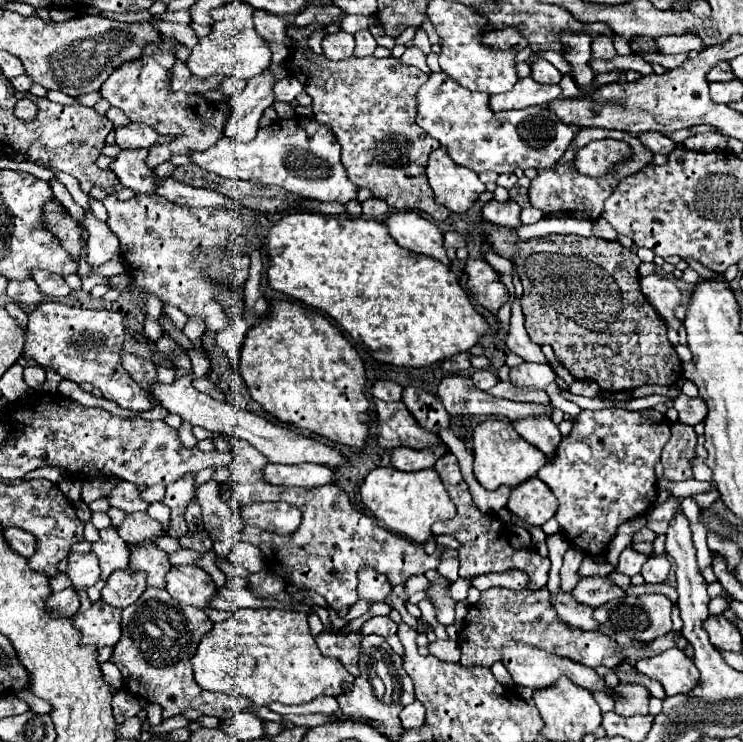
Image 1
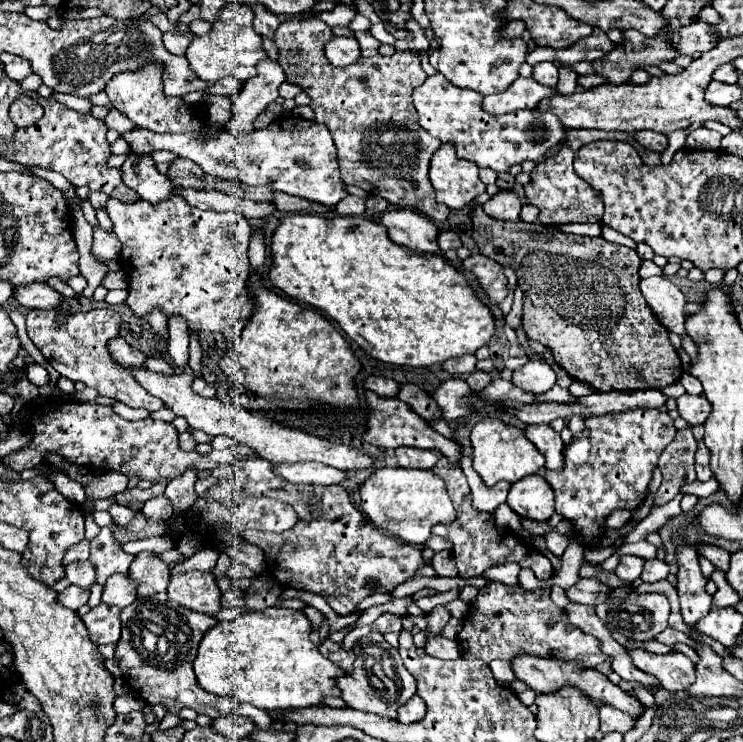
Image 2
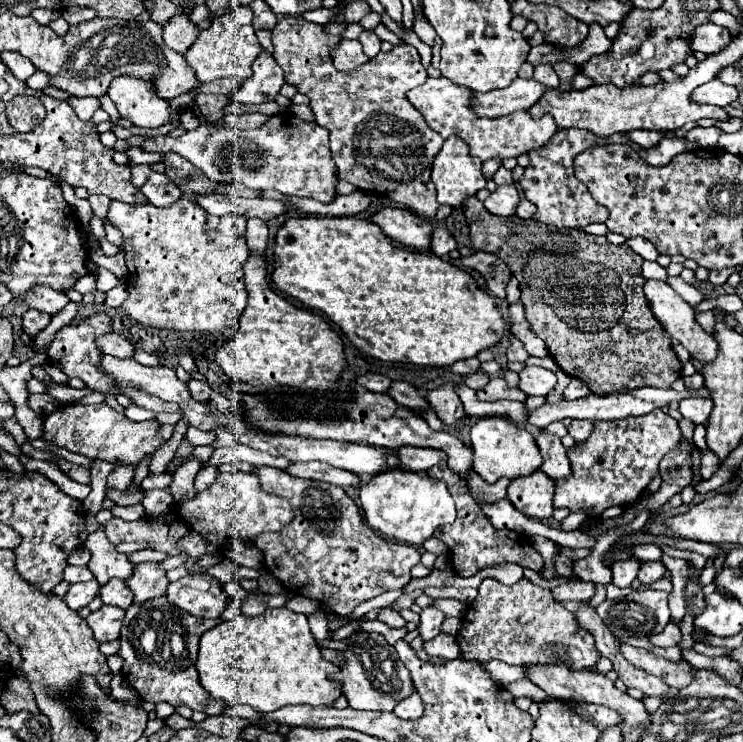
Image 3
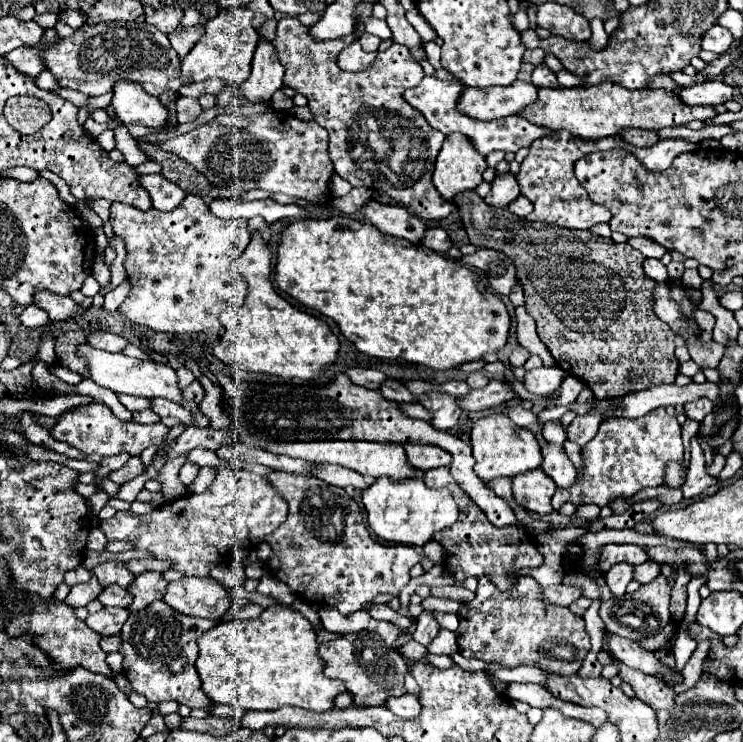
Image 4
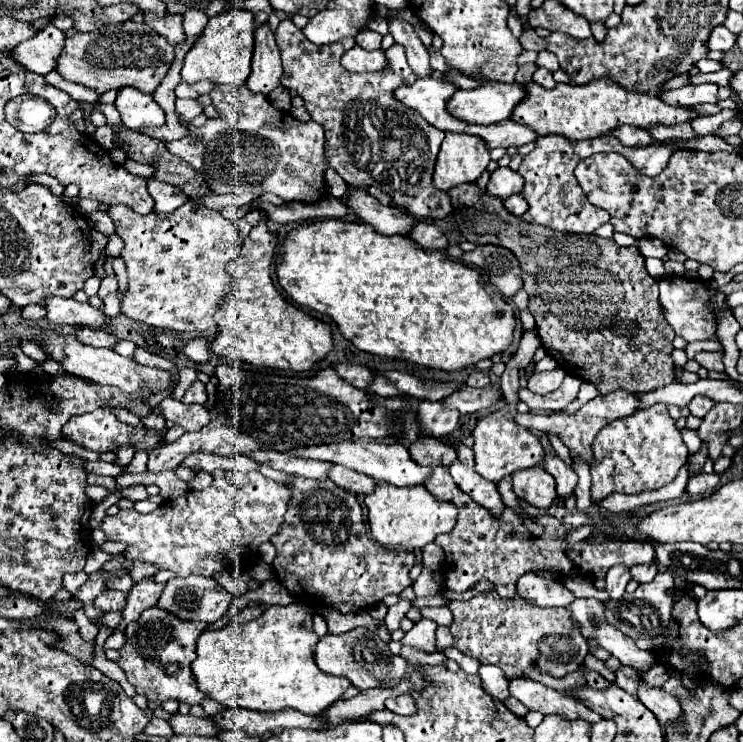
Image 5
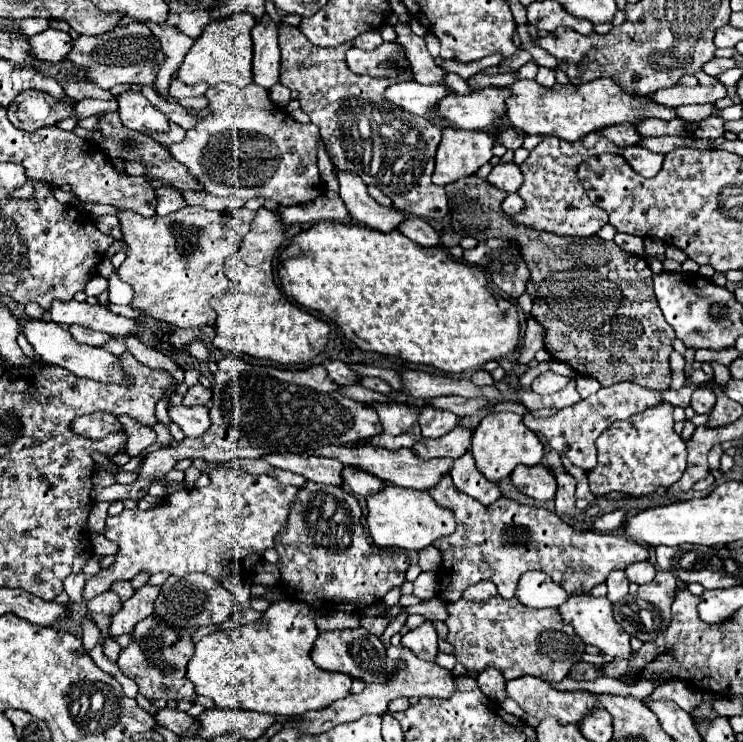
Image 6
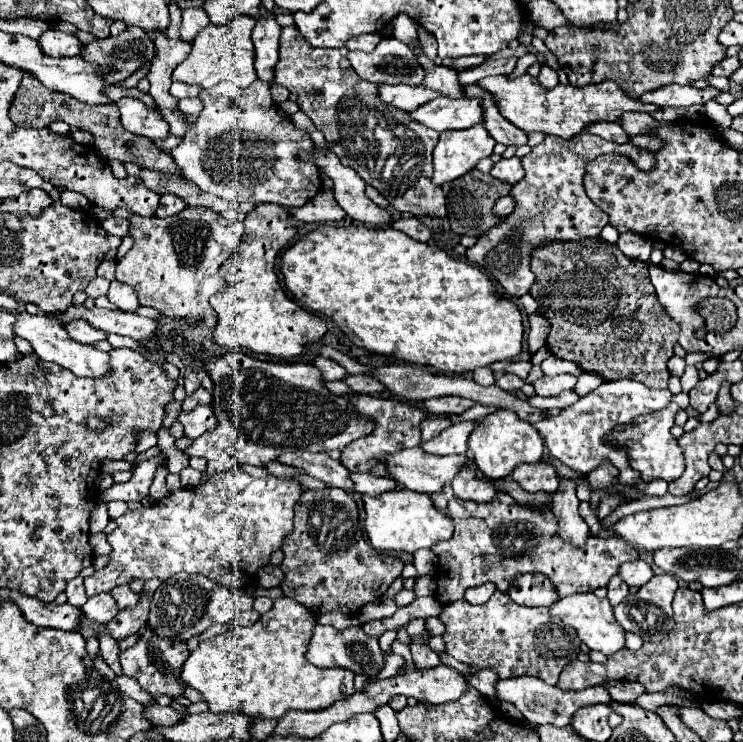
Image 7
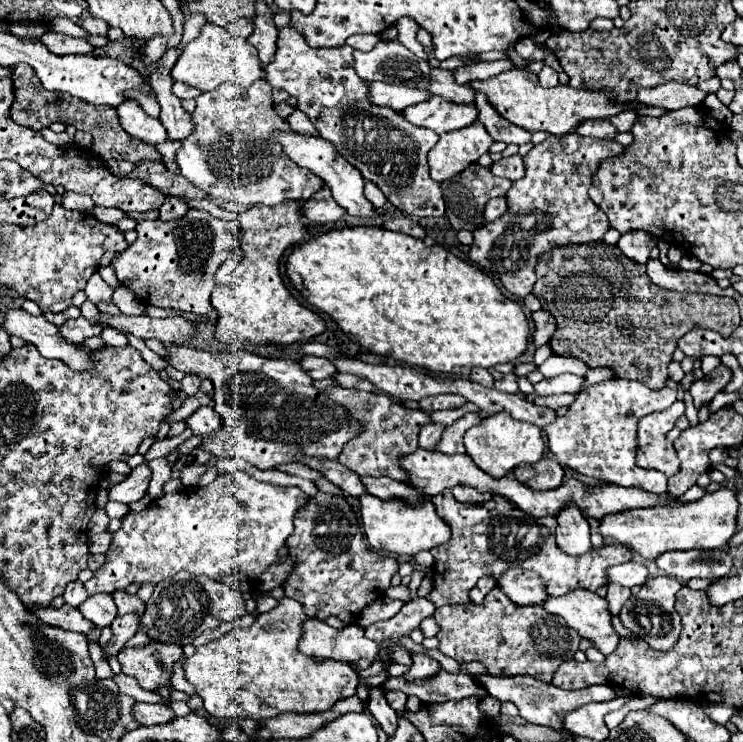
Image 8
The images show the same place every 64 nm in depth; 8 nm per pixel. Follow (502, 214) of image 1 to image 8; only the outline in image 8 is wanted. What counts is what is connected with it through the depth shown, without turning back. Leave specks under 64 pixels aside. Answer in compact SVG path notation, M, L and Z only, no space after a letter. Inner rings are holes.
M514 154L510 158L502 158L498 162L494 162L490 166L492 174L494 176L500 176L500 178L508 178L508 180L520 180L524 176L524 162L522 162L522 156L520 154Z

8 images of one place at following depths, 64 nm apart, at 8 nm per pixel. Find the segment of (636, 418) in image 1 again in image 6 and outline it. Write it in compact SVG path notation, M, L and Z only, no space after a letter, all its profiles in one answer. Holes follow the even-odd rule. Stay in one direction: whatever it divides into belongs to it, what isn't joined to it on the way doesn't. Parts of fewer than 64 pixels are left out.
M664 402L656 408L648 408L628 420L612 424L598 440L598 464L588 472L590 490L594 496L604 496L608 492L624 492L632 496L652 494L656 486L670 486L684 474L686 468L686 446L682 438L674 432L672 420L674 406Z

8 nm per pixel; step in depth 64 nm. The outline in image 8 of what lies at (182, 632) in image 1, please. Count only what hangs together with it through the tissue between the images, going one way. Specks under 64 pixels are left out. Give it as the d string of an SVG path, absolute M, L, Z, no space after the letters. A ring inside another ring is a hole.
M152 642L150 646L124 648L118 654L122 672L134 676L144 690L170 686L172 664L182 658L182 646Z

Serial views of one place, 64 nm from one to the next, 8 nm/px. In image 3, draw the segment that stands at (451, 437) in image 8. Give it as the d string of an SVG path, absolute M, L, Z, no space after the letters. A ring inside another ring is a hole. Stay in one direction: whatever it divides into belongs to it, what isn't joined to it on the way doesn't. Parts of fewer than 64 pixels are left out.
M402 446L398 450L400 464L406 470L418 472L418 470L428 470L442 461L447 461L447 455L442 450L433 448L416 448L416 446Z

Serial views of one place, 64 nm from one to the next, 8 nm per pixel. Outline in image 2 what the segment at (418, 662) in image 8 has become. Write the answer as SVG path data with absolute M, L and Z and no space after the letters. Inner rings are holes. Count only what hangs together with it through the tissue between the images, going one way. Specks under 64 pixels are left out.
M436 606L432 612L424 614L424 618L426 618L426 624L428 624L426 636L430 638L430 636L438 636L442 632L446 622L450 620L450 614L448 614L448 610L444 606Z

